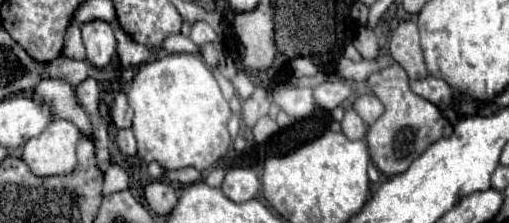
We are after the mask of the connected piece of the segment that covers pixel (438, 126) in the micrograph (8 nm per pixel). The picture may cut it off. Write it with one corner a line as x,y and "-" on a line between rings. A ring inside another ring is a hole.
398,64
374,72
368,78
372,92
380,98
386,112
368,128
366,142
370,148
370,158
384,176
396,176
408,170
408,166
436,140
452,134
450,122
440,114
438,106
414,94
408,86
408,76

